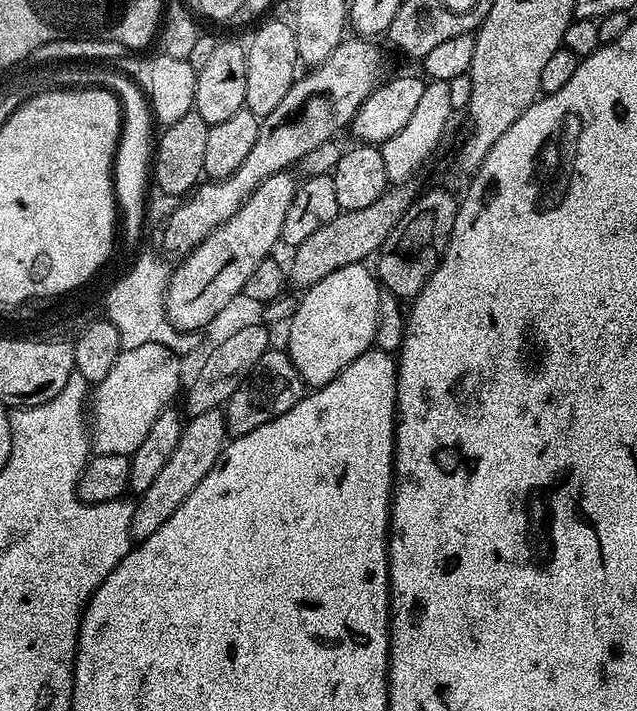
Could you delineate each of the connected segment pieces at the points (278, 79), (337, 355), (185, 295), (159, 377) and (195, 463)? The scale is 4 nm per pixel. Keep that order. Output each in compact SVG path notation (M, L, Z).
M272 20L269 24L261 23L252 41L247 41L246 51L249 60L246 62L246 98L244 108L257 118L270 115L286 98L290 86L298 79L298 46L296 30L291 23L283 24L280 20Z
M364 262L334 270L303 293L288 324L286 351L309 389L328 384L375 345L381 293L375 271Z
M285 170L275 172L273 176L266 178L248 195L244 205L230 219L218 225L193 252L189 252L177 263L180 265L169 275L168 292L164 295L168 320L177 333L199 333L204 330L211 319L221 313L235 295L243 293L246 282L250 282L254 270L258 270L260 263L273 255L272 247L281 243L282 222L286 222L286 213L290 210L290 204L294 202L294 194L298 187L297 177L292 177L292 174L291 171Z
M160 343L143 345L136 350L122 350L119 358L110 368L109 374L100 384L95 385L90 402L90 442L98 454L131 454L142 444L147 431L154 424L158 414L169 407L179 386L182 386L181 357Z
M219 408L191 417L185 423L182 438L178 440L178 446L174 448L174 454L170 454L166 466L162 466L162 474L158 474L154 482L150 482L147 490L139 493L137 500L140 501L135 501L132 511L133 541L150 538L150 534L154 534L154 530L158 530L158 526L162 526L162 522L166 522L170 514L174 514L174 510L178 510L178 506L182 506L182 502L190 498L190 490L194 490L194 486L198 486L198 482L202 482L202 478L210 474L228 439L224 413Z

